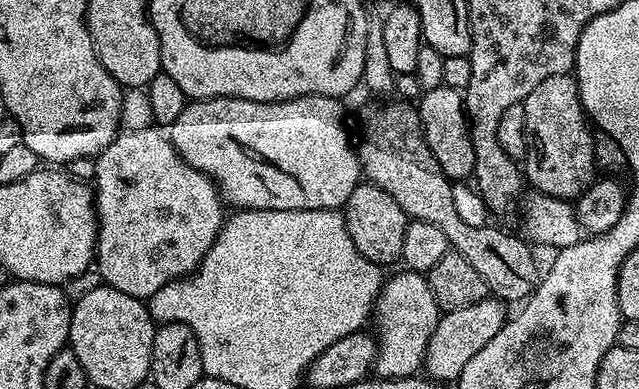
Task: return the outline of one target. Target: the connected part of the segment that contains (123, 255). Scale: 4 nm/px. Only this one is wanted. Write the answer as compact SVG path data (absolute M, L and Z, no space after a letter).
M155 126L140 127L137 131L121 130L116 138L110 141L110 145L106 145L106 149L95 156L96 163L96 183L94 182L94 198L96 201L96 258L94 260L95 270L98 272L101 280L107 286L118 289L122 293L126 293L135 299L146 301L154 293L158 293L158 289L162 289L167 283L174 282L175 279L183 279L185 275L192 274L199 268L201 261L206 257L206 253L214 245L214 241L218 237L220 228L224 226L226 218L226 204L220 197L220 191L216 184L212 182L212 178L202 174L198 169L194 169L186 160L176 153L171 138L167 134L164 135Z

